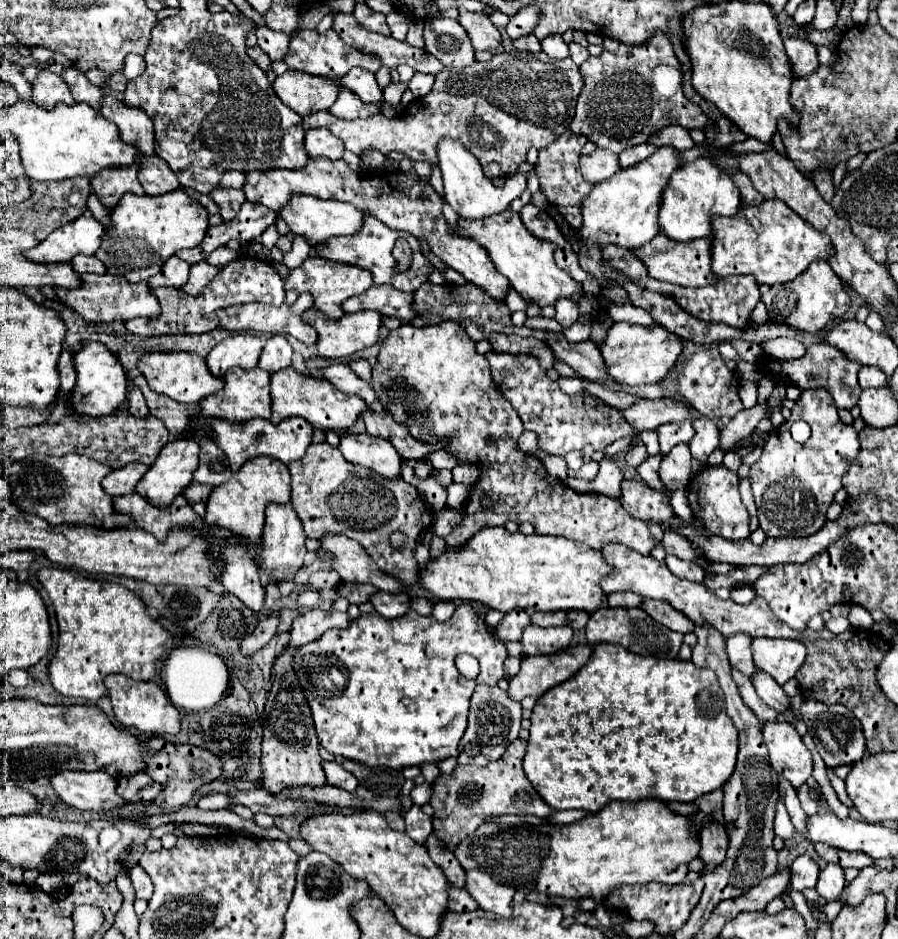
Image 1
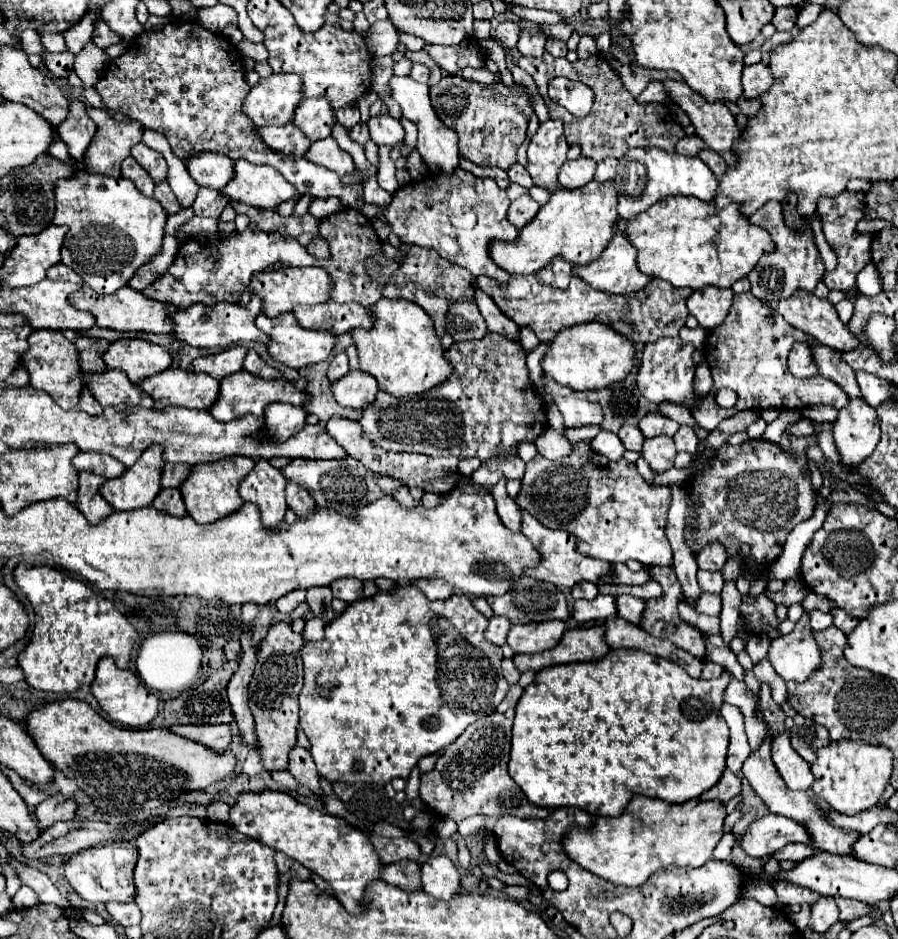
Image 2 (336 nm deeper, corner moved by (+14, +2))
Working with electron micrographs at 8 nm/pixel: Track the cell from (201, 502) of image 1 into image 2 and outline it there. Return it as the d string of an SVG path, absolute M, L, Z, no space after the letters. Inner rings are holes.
M161 489L153 501L153 507L169 513L173 517L185 517L187 515L187 509L183 505L183 497L181 497L179 489Z

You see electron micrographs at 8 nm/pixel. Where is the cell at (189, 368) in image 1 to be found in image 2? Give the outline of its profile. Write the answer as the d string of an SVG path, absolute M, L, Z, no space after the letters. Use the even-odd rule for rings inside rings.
M119 339L111 343L103 361L109 369L125 371L131 383L139 383L173 365L173 357L165 347L143 339Z

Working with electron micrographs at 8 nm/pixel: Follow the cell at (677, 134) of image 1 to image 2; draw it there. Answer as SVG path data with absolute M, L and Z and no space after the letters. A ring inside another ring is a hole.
M697 135L693 137L683 137L679 143L677 143L677 153L679 155L687 155L687 157L697 157L697 153L701 149L705 149L705 141L701 141Z

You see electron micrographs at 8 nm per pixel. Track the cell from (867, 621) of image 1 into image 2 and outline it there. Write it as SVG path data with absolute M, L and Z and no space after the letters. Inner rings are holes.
M811 611L811 629L813 631L823 631L833 625L833 615L831 613L821 613L821 611Z

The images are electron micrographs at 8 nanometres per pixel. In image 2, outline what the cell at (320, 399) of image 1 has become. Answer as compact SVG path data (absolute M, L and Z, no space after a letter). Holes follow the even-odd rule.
M245 369L221 379L221 389L219 389L219 397L211 409L211 415L217 419L217 421L235 421L235 419L241 419L245 415L255 415L255 417L263 417L263 409L265 405L269 403L289 403L289 405L299 405L303 407L311 397L307 393L301 393L293 387L291 381L287 379L263 379L259 375L253 375L253 373L247 373Z

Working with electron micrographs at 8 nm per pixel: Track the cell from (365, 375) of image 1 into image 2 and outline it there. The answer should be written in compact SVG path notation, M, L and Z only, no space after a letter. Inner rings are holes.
M337 353L329 365L329 371L327 371L327 377L329 381L337 381L341 379L345 373L349 373L349 363L347 363L347 353Z

